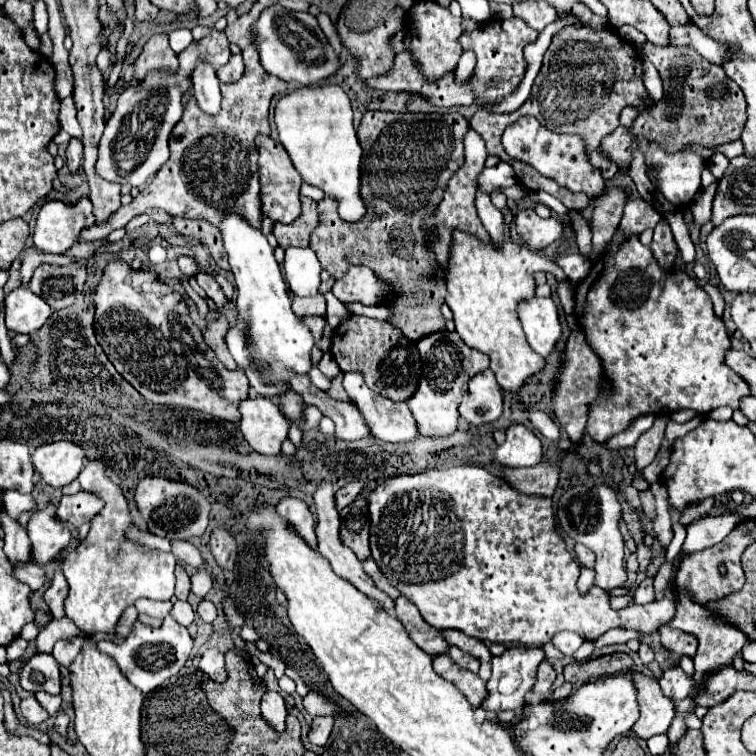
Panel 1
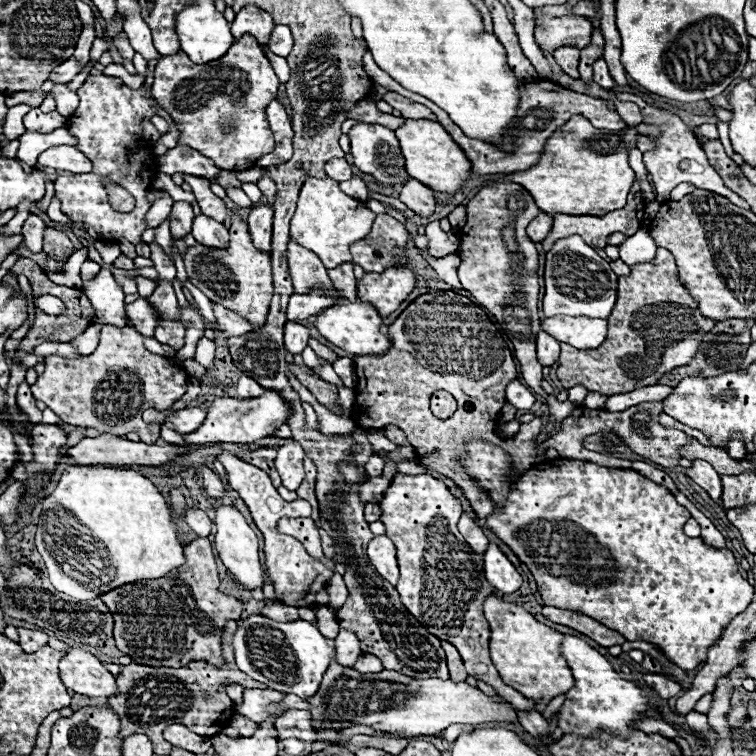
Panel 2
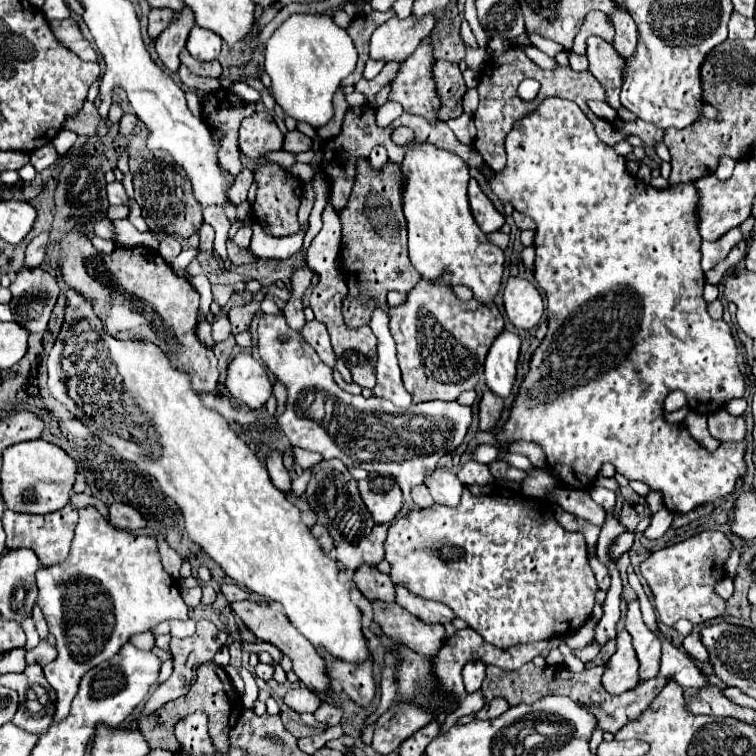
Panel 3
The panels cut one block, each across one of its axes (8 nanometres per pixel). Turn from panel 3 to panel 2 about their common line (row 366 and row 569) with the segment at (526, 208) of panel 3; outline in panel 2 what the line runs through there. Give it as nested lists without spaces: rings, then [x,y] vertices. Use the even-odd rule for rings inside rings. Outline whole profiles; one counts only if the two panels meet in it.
[[[468,440],[464,446],[464,454],[458,458],[462,462],[462,468],[468,476],[472,476],[472,480],[478,484],[478,488],[486,490],[486,494],[490,494],[490,498],[498,504],[498,510],[494,510],[494,514],[486,516],[486,528],[492,530],[518,558],[520,562],[524,562],[530,572],[534,574],[534,580],[538,584],[538,592],[544,600],[546,606],[554,606],[565,610],[578,610],[598,622],[602,622],[604,626],[610,626],[612,630],[618,630],[626,640],[644,640],[650,644],[656,644],[670,662],[674,662],[676,666],[680,666],[682,670],[694,670],[700,662],[706,660],[706,654],[710,650],[710,646],[718,640],[718,634],[722,634],[722,630],[730,624],[730,618],[736,618],[738,614],[742,614],[754,596],[754,588],[748,584],[748,580],[744,580],[738,572],[738,564],[734,558],[734,552],[726,550],[726,548],[712,548],[708,544],[704,544],[702,538],[690,538],[684,534],[682,526],[690,520],[690,512],[680,506],[676,502],[676,498],[660,484],[654,484],[652,480],[644,478],[642,474],[634,472],[634,470],[624,470],[624,468],[606,468],[606,466],[598,466],[594,462],[582,462],[582,460],[568,460],[568,458],[556,458],[556,460],[544,460],[534,464],[530,470],[524,470],[516,476],[516,482],[512,482],[512,458],[510,454],[506,454],[500,446],[486,442],[486,440]]]

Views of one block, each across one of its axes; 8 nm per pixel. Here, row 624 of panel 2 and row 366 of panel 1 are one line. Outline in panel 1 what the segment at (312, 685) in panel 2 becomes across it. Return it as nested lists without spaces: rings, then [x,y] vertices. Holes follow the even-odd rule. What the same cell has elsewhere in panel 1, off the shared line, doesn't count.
[[[228,214],[220,224],[220,232],[236,282],[238,310],[236,322],[226,334],[228,350],[258,396],[278,398],[282,390],[290,390],[288,378],[292,374],[306,376],[312,370],[314,362],[310,354],[314,348],[314,336],[302,318],[292,312],[288,286],[266,236],[238,214]]]

